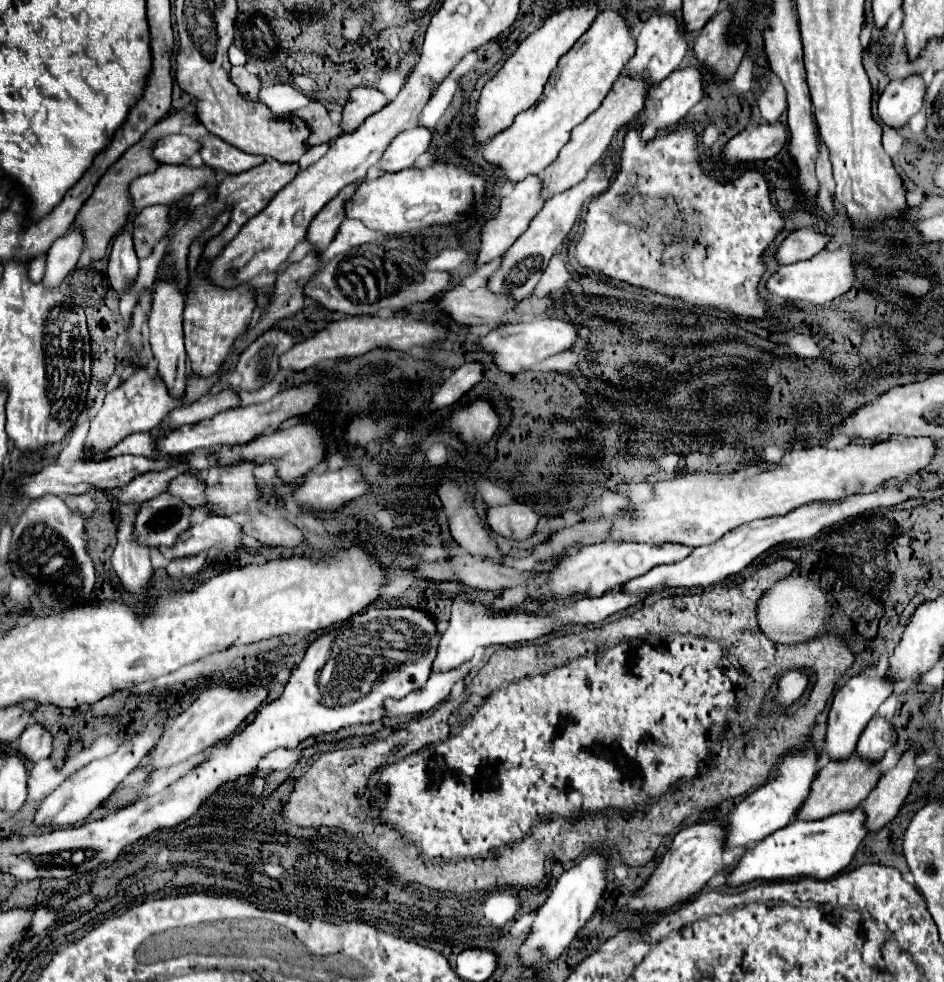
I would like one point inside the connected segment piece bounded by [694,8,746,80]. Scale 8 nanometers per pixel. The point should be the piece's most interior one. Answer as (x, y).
(712, 47)

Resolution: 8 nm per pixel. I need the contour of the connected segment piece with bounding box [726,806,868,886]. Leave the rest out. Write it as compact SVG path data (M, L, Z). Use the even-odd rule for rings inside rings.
M858 806L854 810L838 812L822 820L794 820L786 828L766 836L740 858L738 866L726 876L726 882L740 886L752 880L794 880L794 878L818 878L826 880L842 872L854 858L860 842L868 834L866 812Z

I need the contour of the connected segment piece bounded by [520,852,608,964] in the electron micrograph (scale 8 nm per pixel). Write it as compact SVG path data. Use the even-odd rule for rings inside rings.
M594 852L594 854L588 854L582 862L578 862L558 878L556 888L552 890L544 906L538 910L532 930L520 948L520 956L526 964L542 964L544 960L546 962L556 960L564 952L564 948L568 948L568 944L576 938L578 928L582 928L598 908L598 902L608 884L606 874L608 874L606 854Z

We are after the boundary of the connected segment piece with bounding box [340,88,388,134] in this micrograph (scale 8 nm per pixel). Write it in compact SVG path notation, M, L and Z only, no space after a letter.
M354 88L342 110L340 126L342 126L344 134L354 132L370 114L382 110L386 104L388 104L388 100L376 88Z

